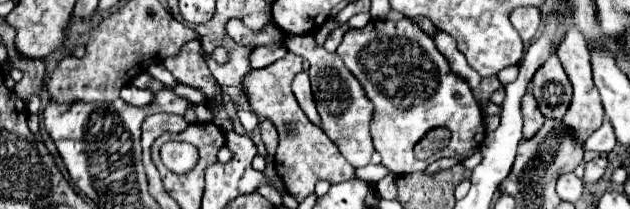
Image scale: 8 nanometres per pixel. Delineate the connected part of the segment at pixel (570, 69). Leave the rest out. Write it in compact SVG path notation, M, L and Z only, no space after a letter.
M571 27L567 31L565 39L561 41L561 45L557 49L557 57L561 59L563 69L569 75L569 81L573 85L573 101L571 101L563 121L565 121L565 125L569 125L577 133L577 141L583 143L595 129L601 127L601 123L603 123L603 109L601 109L601 99L599 99L599 93L597 93L597 87L595 87L592 77L587 41L585 41L585 37L581 35L581 31L577 27Z

